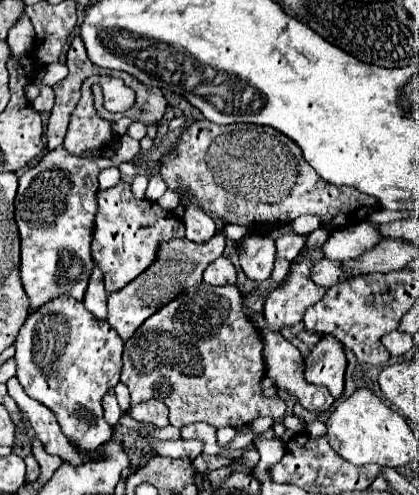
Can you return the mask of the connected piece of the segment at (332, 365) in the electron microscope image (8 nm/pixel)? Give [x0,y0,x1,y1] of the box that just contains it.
[304,336,346,398]

